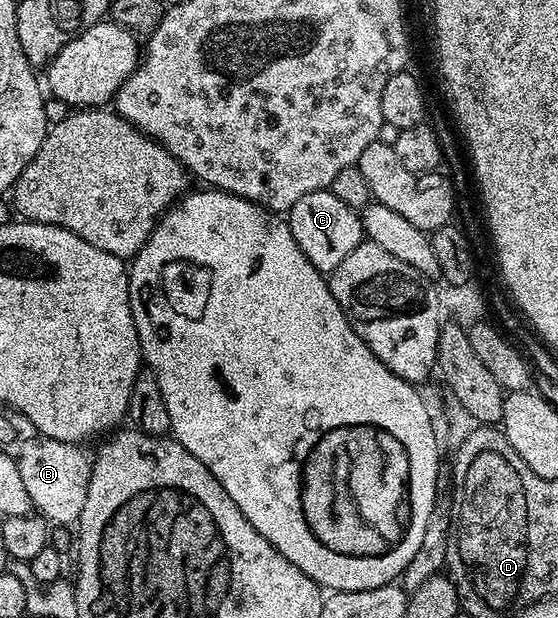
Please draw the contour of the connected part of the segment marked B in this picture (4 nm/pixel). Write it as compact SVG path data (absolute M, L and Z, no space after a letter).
M38 438L26 440L20 445L22 447L17 452L16 461L32 506L54 524L76 524L84 510L85 496L88 495L90 458L74 442Z

